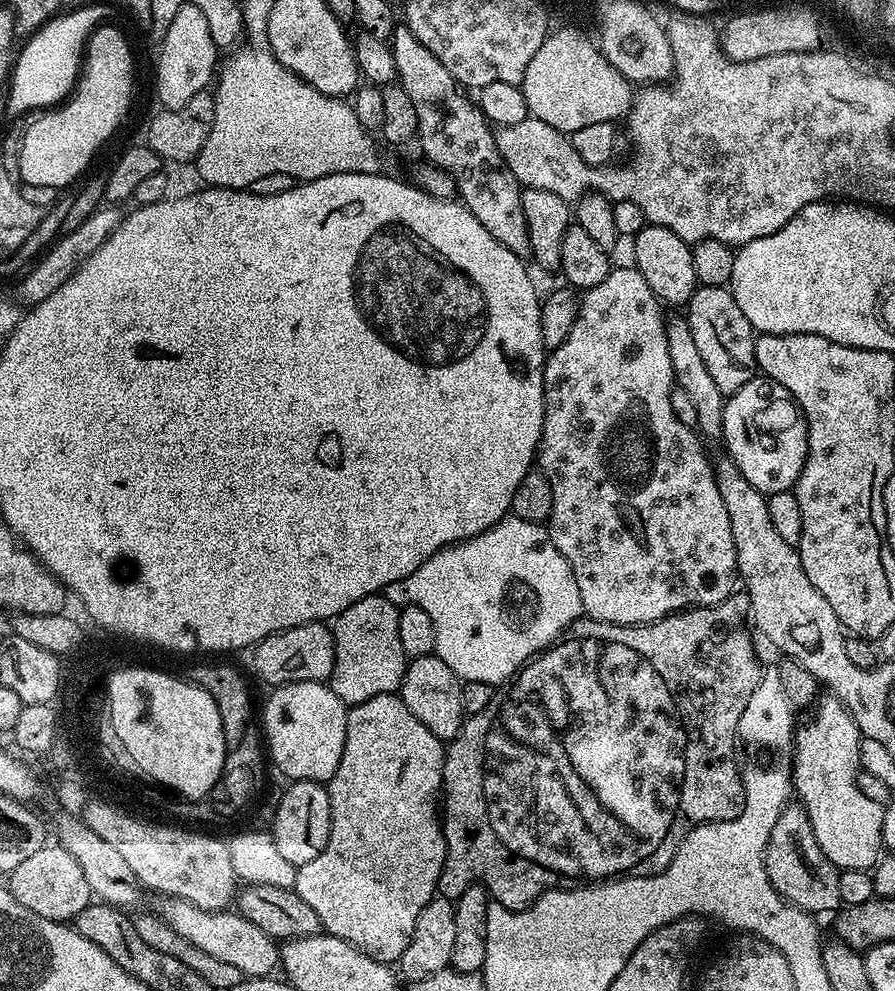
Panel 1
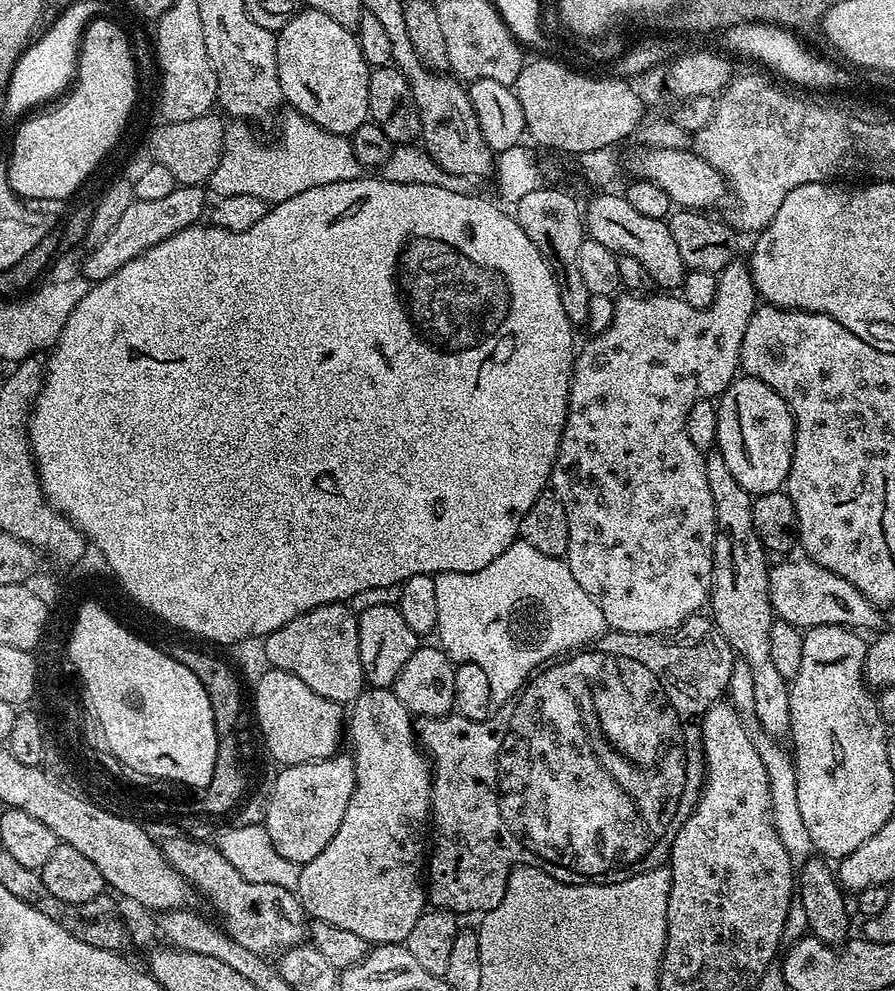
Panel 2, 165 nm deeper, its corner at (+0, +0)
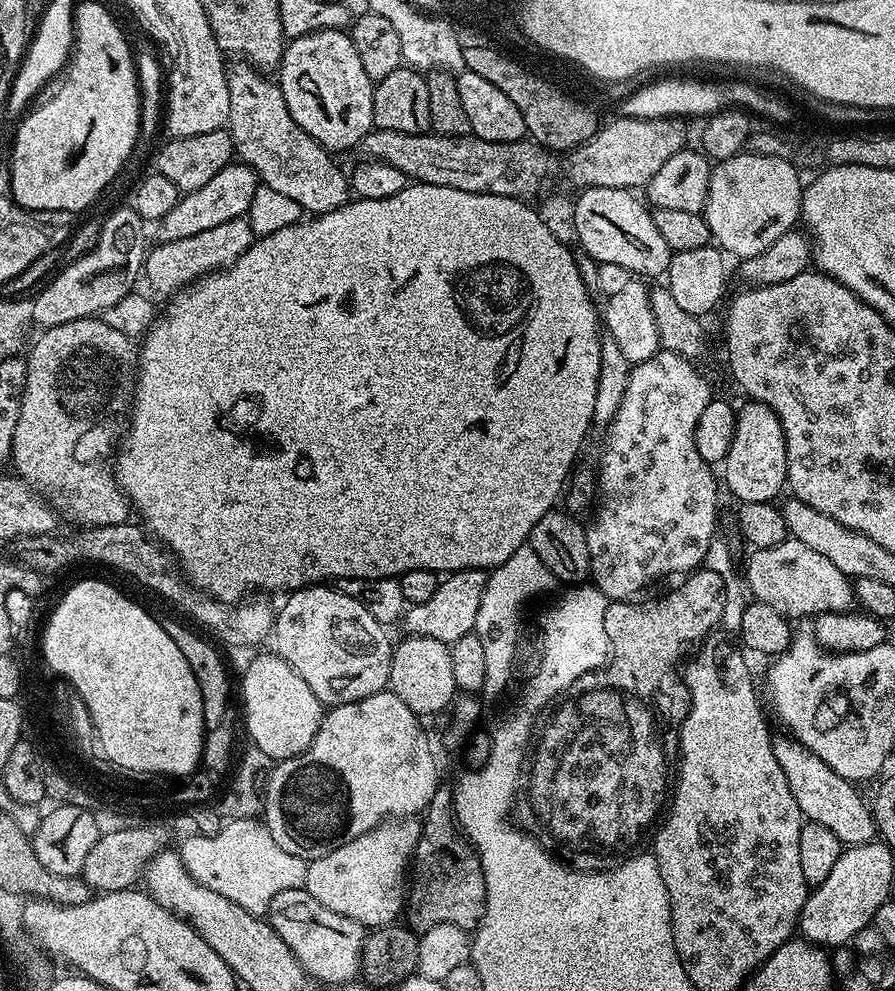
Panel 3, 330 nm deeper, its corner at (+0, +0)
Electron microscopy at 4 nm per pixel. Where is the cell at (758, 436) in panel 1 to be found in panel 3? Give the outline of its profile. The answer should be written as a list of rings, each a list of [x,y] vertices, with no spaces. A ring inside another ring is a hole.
[[[744,402],[748,404],[739,405],[737,414],[736,414],[736,425],[734,426],[734,438],[733,441],[730,442],[730,450],[726,454],[726,458],[724,459],[722,465],[722,471],[724,471],[724,476],[722,472],[722,484],[729,488],[730,491],[733,492],[734,495],[737,496],[737,501],[740,502],[772,502],[777,498],[776,495],[781,491],[782,493],[785,491],[787,482],[788,482],[788,459],[786,458],[786,438],[784,437],[784,431],[782,430],[782,422],[777,416],[774,414],[774,410],[770,406],[766,406],[765,404],[757,404],[755,402]]]

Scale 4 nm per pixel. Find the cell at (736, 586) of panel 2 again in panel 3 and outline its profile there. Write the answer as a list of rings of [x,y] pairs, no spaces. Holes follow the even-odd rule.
[[[787,734],[773,735],[774,756],[786,774],[786,782],[790,782],[790,794],[794,794],[794,802],[798,802],[800,812],[805,821],[813,820],[822,826],[830,826],[834,834],[838,834],[841,845],[870,844],[877,839],[876,820],[872,817],[869,801],[860,797],[860,792],[853,781],[842,778],[818,754],[814,754],[806,746],[799,744]]]

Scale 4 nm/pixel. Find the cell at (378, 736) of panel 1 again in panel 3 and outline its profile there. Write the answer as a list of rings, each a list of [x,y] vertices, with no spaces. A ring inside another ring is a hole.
[[[416,818],[385,822],[350,842],[339,844],[337,848],[328,848],[324,855],[307,861],[304,887],[317,902],[322,902],[322,906],[334,910],[334,914],[346,914],[346,918],[354,918],[354,922],[363,924],[365,929],[393,923],[397,919],[396,915],[399,912],[401,915],[406,908],[406,877],[416,855],[420,826],[421,821]]]

